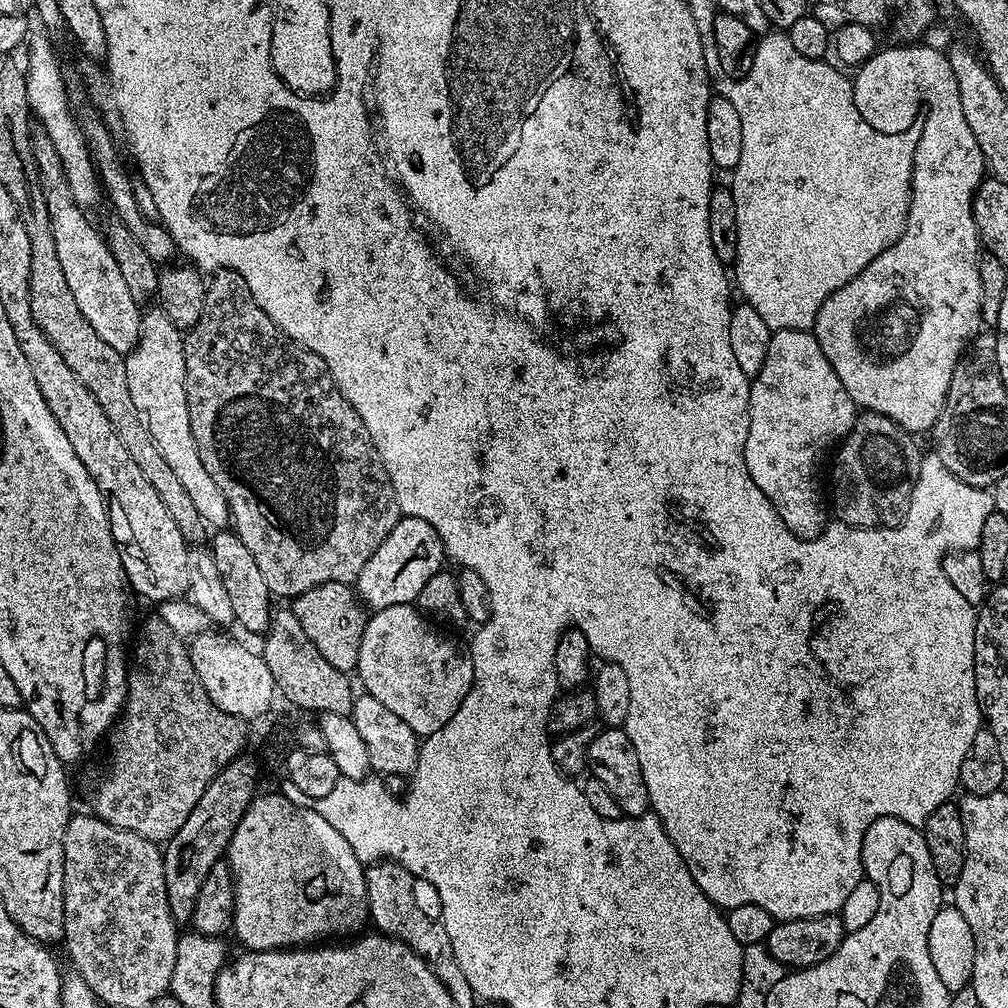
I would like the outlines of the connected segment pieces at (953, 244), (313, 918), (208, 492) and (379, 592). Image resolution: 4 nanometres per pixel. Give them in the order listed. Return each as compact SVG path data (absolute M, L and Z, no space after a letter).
M904 42L898 48L881 47L875 51L864 64L855 69L852 89L854 90L854 106L858 106L858 114L870 122L870 126L879 132L885 130L908 130L913 127L916 115L924 111L924 125L918 128L920 137L916 143L916 153L912 163L912 199L908 201L908 217L904 223L904 230L900 233L890 247L882 250L866 270L862 270L846 286L842 286L836 292L832 292L822 302L822 306L816 315L814 325L814 335L818 346L822 346L822 354L834 366L834 374L842 378L842 386L846 386L846 394L861 409L869 412L877 412L886 418L890 418L900 428L905 428L907 432L919 434L927 433L936 424L940 416L940 411L944 409L944 403L950 390L950 380L954 378L954 370L958 366L960 357L968 351L972 340L981 331L982 321L980 319L980 279L978 278L978 262L982 255L982 241L976 232L976 223L972 213L972 199L978 190L980 181L985 179L986 165L984 155L966 122L966 114L962 110L962 98L958 94L958 82L954 78L954 70L950 66L947 55L943 51L939 52L936 48L931 48L923 42Z
M268 792L265 796L256 794L252 803L248 806L247 813L243 815L233 830L232 839L226 849L226 863L232 869L232 879L236 885L236 901L232 911L232 923L234 933L245 945L245 949L254 952L275 952L277 950L291 950L301 946L312 946L317 942L328 942L331 936L352 936L365 931L364 923L367 925L370 920L368 913L368 891L366 890L366 878L364 877L366 868L360 859L356 857L354 850L345 838L334 830L315 807L299 808L296 804L291 804L284 796L279 796L276 792Z
M160 306L143 313L139 343L124 356L124 365L130 399L138 411L144 408L142 418L150 430L150 438L154 438L158 450L162 450L162 458L166 458L166 463L182 482L186 494L190 494L205 525L216 530L227 529L230 524L230 501L224 496L221 481L216 481L217 477L203 463L193 460L192 446L196 439L190 426L190 406L186 396L184 336Z
M401 515L400 521L386 534L382 546L370 554L366 566L356 576L354 591L369 609L398 606L399 604L415 605L422 586L434 578L445 567L446 553L434 526L422 522L422 518Z

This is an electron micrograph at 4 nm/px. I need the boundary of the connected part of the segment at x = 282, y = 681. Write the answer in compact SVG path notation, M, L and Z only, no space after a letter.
M277 611L263 640L264 661L266 666L270 666L270 674L274 674L274 682L281 693L285 692L298 707L316 710L315 713L318 714L330 712L351 715L356 697L356 690L353 690L350 682L351 677L338 667L332 666L322 654L318 654L318 646L314 646L314 642L306 638L306 630L302 630L292 611Z

